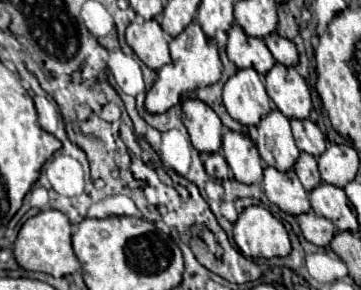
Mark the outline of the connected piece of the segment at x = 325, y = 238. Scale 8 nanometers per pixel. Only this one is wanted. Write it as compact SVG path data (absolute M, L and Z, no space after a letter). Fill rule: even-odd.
M314 213L300 215L298 225L300 225L300 231L302 231L304 239L318 245L318 247L328 247L334 233L336 233L336 227L328 219L318 217Z

